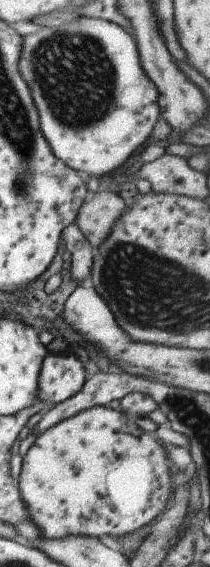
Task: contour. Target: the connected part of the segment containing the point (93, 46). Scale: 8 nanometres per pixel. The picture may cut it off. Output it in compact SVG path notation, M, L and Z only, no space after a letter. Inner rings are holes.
M78 17L66 25L42 27L32 35L24 35L18 73L30 89L30 97L38 111L39 131L50 151L56 159L84 176L99 179L122 165L130 153L150 137L150 129L158 117L156 89L138 65L135 41L125 29L111 21Z

